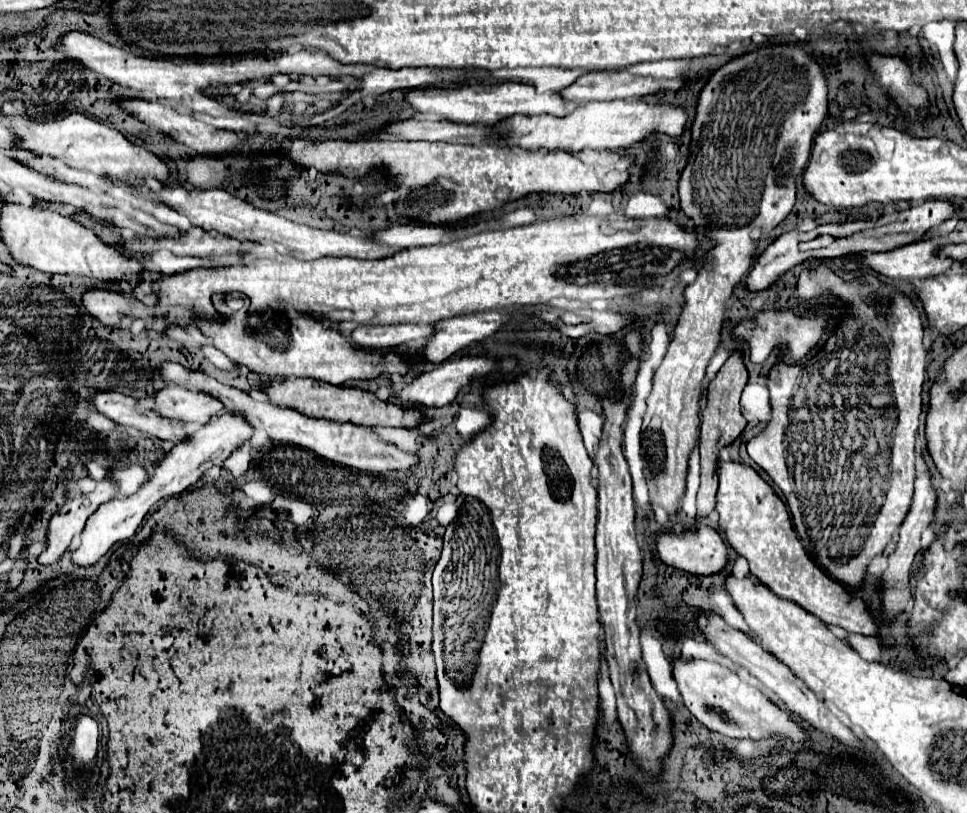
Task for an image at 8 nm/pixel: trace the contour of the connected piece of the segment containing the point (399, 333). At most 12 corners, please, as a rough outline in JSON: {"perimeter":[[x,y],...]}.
{"perimeter":[[360,326],[352,342],[366,350],[386,350],[426,338],[432,326]]}

